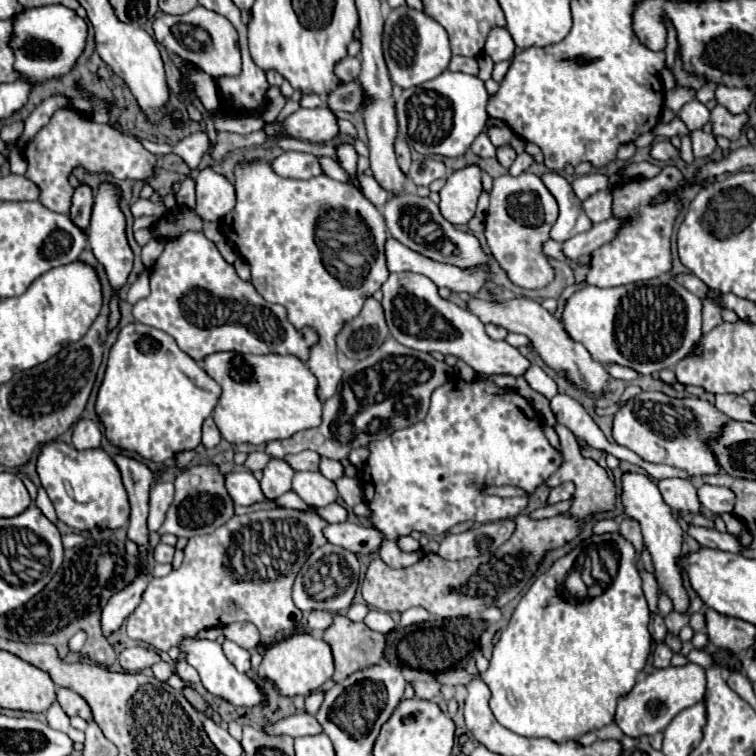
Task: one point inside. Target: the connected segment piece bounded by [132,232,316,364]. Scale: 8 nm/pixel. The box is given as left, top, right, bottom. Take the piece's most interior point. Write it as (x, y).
(197, 298)

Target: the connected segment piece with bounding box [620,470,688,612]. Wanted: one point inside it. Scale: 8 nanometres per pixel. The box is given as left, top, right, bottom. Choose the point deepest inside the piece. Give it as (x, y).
(640, 497)

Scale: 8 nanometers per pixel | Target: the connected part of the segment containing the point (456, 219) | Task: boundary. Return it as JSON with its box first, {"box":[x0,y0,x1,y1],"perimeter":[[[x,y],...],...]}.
{"box":[440,166,482,226],"perimeter":[[[468,166],[462,170],[456,170],[448,176],[446,186],[440,190],[440,212],[442,216],[454,224],[454,226],[466,226],[470,222],[470,218],[474,216],[476,210],[476,200],[482,192],[482,182],[480,182],[480,168],[478,166]]]}

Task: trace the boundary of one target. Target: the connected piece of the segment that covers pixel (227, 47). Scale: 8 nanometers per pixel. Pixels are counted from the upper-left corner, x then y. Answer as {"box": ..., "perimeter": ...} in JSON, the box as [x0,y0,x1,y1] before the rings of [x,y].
{"box":[154,6,240,78],"perimeter":[[[196,6],[194,10],[180,14],[180,16],[168,16],[162,14],[154,22],[156,40],[170,52],[176,52],[178,56],[184,56],[204,72],[208,72],[212,78],[222,76],[236,76],[240,72],[240,46],[238,46],[238,32],[236,28],[224,20],[224,16],[206,10],[202,6]]]}

